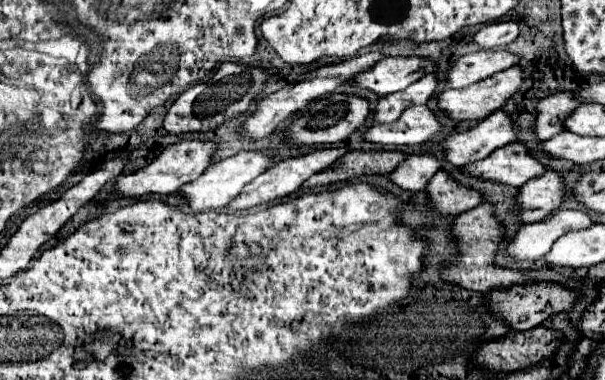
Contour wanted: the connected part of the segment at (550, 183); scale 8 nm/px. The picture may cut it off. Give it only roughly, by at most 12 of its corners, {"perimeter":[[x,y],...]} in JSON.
{"perimeter":[[556,171],[518,189],[522,223],[546,219],[562,205],[564,181]]}

